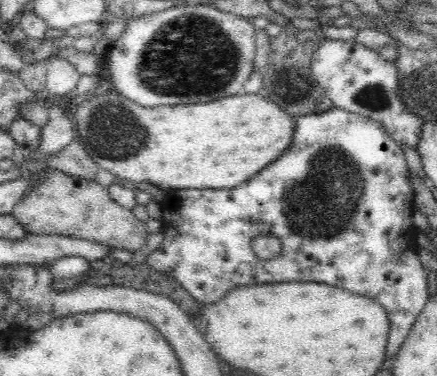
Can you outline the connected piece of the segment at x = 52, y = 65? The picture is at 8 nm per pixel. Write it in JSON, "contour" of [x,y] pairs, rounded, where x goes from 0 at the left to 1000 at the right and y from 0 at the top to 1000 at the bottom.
{"contour":[[[135,146],[117,149],[98,162],[98,170],[105,184],[108,239],[114,263],[133,263],[172,239],[183,213],[174,176]]]}

